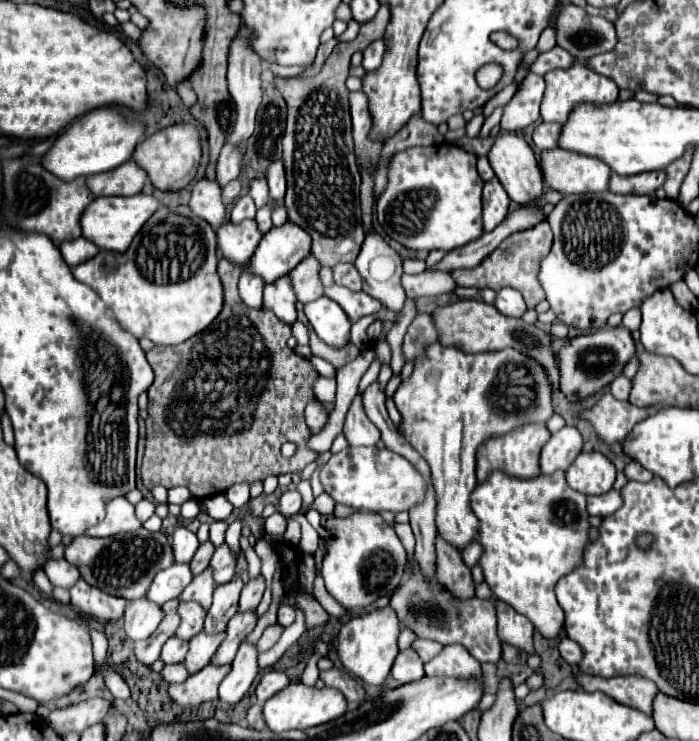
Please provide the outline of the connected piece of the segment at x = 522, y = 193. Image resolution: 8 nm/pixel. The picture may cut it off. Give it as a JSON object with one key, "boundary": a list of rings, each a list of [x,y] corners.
{"boundary":[[[501,132],[495,138],[487,158],[489,158],[489,164],[495,172],[495,176],[505,186],[505,192],[509,194],[509,198],[513,202],[527,204],[527,202],[537,200],[543,194],[543,178],[541,178],[539,164],[535,160],[535,154],[533,154],[529,142],[523,136],[517,136],[515,132]]]}

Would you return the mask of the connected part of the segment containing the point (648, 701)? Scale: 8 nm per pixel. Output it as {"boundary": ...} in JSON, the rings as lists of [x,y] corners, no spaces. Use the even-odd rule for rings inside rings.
{"boundary":[[[577,674],[577,682],[583,686],[587,692],[605,692],[613,700],[637,708],[645,712],[647,716],[653,714],[653,700],[659,694],[655,684],[651,680],[645,680],[641,676],[615,676],[615,678],[599,678],[599,676],[587,676],[587,674]]]}

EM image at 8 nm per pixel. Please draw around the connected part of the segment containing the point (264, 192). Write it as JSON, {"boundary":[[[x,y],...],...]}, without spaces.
{"boundary":[[[265,178],[253,180],[253,182],[251,182],[251,188],[249,188],[249,194],[251,194],[251,198],[253,198],[253,202],[255,202],[257,208],[267,206],[267,202],[269,202],[269,190],[267,190]]]}

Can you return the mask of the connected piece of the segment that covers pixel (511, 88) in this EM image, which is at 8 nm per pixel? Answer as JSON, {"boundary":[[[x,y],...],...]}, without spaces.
{"boundary":[[[515,80],[509,84],[509,86],[505,86],[497,96],[493,96],[485,106],[483,106],[483,116],[487,118],[497,106],[505,106],[509,100],[511,100],[511,96],[513,96],[513,92],[515,92],[515,88],[517,88],[517,84],[515,84]]]}

